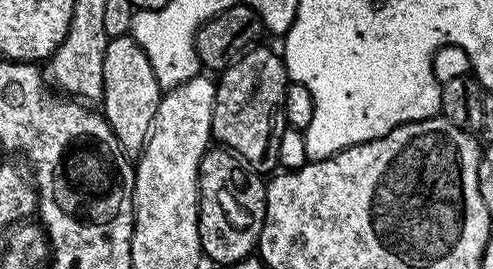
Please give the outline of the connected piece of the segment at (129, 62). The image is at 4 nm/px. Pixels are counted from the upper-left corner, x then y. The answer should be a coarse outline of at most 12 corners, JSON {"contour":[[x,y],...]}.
{"contour":[[131,34],[102,58],[102,115],[139,157],[162,89]]}

